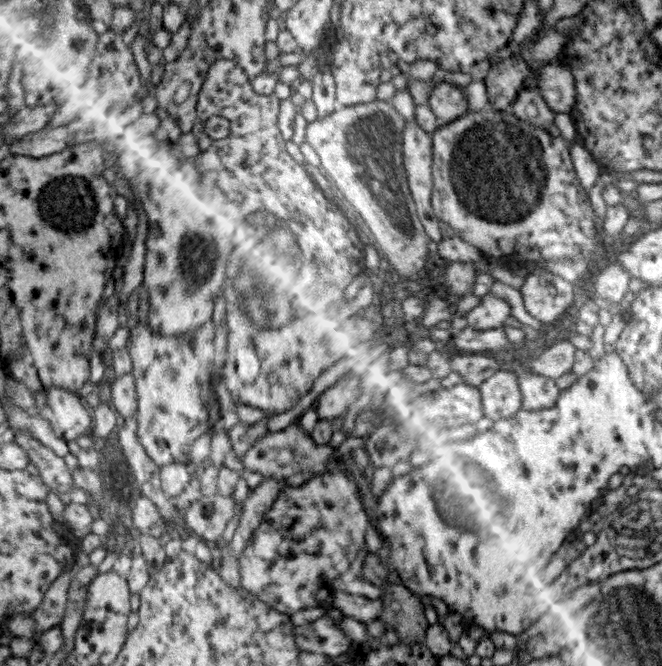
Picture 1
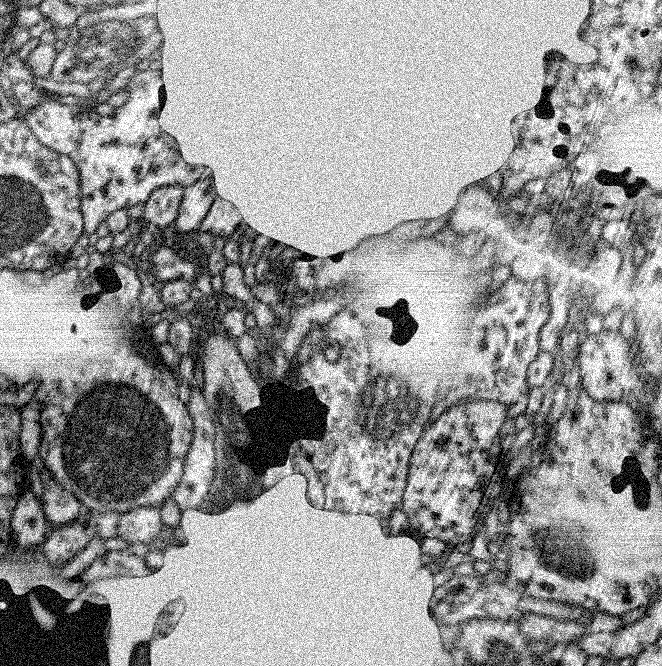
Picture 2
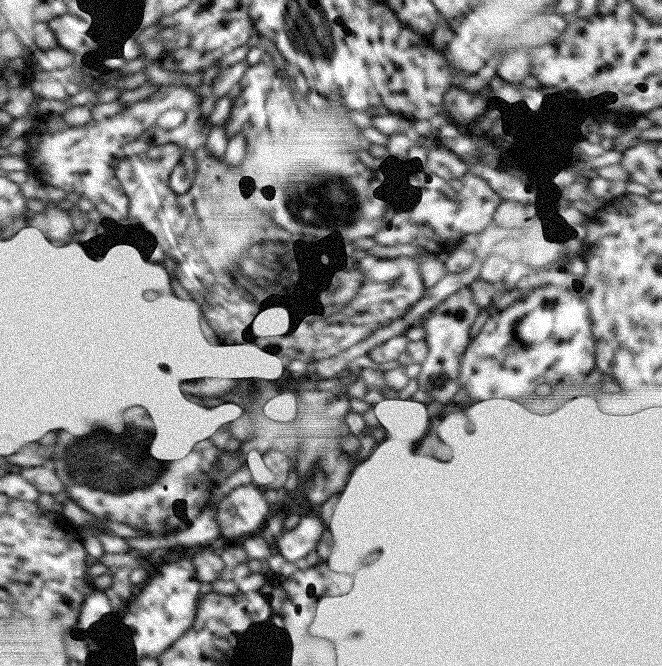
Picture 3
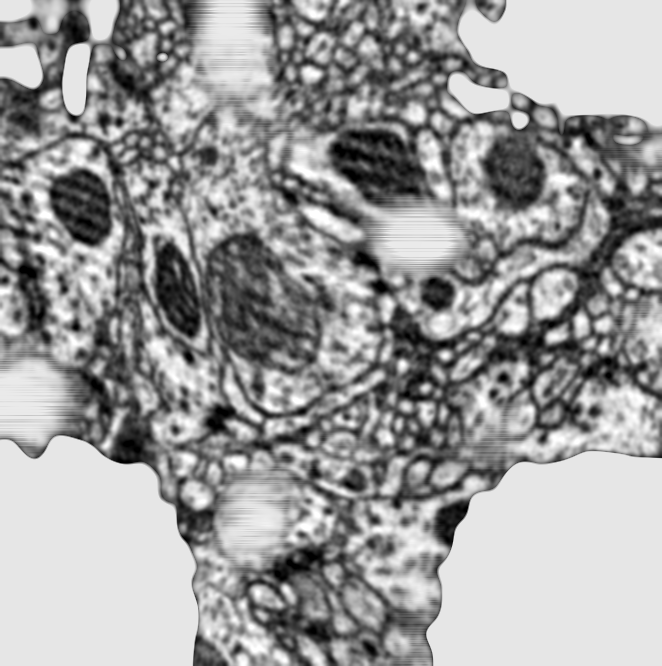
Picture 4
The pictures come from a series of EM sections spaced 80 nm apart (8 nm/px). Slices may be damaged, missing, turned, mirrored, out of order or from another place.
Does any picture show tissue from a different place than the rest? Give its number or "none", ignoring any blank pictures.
none

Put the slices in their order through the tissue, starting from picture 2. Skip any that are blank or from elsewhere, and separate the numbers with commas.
2, 1, 3, 4

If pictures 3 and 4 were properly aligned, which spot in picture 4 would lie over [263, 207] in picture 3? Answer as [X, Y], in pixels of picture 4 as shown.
[192, 240]

